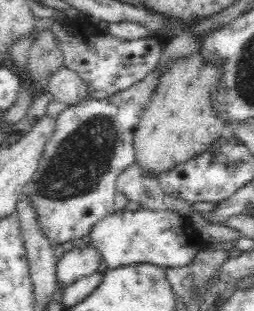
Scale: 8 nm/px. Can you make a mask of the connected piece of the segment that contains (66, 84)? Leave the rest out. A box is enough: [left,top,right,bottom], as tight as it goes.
[46,64,89,106]

